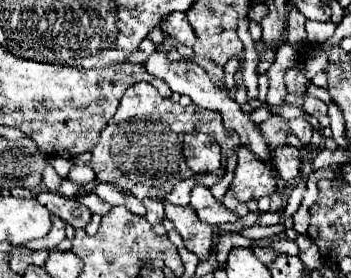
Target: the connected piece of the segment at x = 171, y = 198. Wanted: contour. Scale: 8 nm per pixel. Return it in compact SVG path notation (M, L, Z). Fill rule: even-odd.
M183 180L183 182L177 182L173 186L173 190L163 198L163 202L169 202L169 204L175 204L175 206L187 206L189 204L189 192L191 192L191 186L197 184L197 180Z

